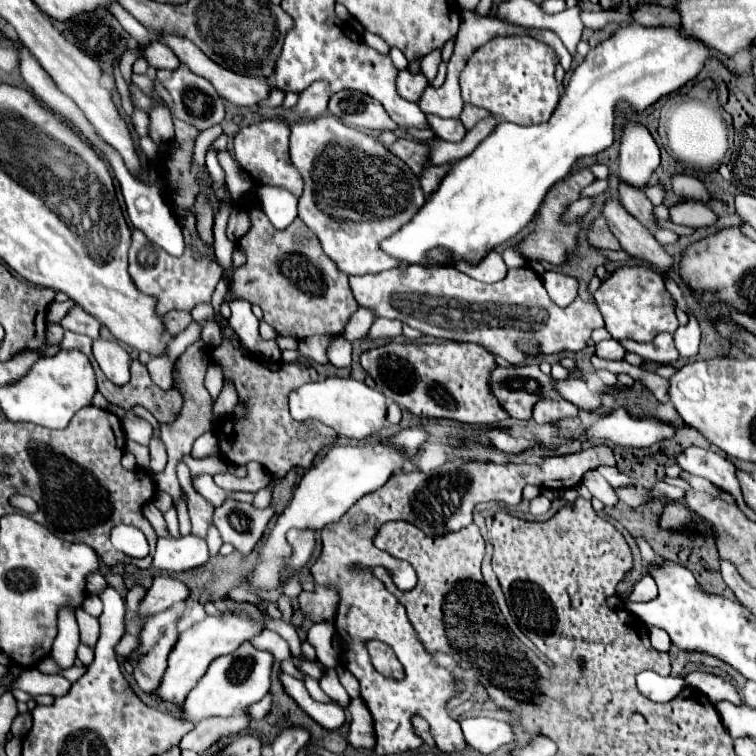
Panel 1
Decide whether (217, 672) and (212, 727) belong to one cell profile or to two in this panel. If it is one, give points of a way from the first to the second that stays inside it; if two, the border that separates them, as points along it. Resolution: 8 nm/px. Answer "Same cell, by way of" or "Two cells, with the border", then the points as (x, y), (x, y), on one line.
Two cells, with the border (194, 725), (197, 725), (199, 722), (202, 722), (207, 718), (230, 718), (231, 716), (236, 716), (238, 713), (241, 713), (242, 711), (248, 710)

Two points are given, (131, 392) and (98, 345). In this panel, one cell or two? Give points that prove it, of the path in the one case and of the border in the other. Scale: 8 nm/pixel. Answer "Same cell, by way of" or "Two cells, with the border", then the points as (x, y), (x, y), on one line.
Two cells, with the border (95, 364), (98, 365), (111, 382), (122, 386), (130, 380), (130, 365), (132, 365), (134, 357)

